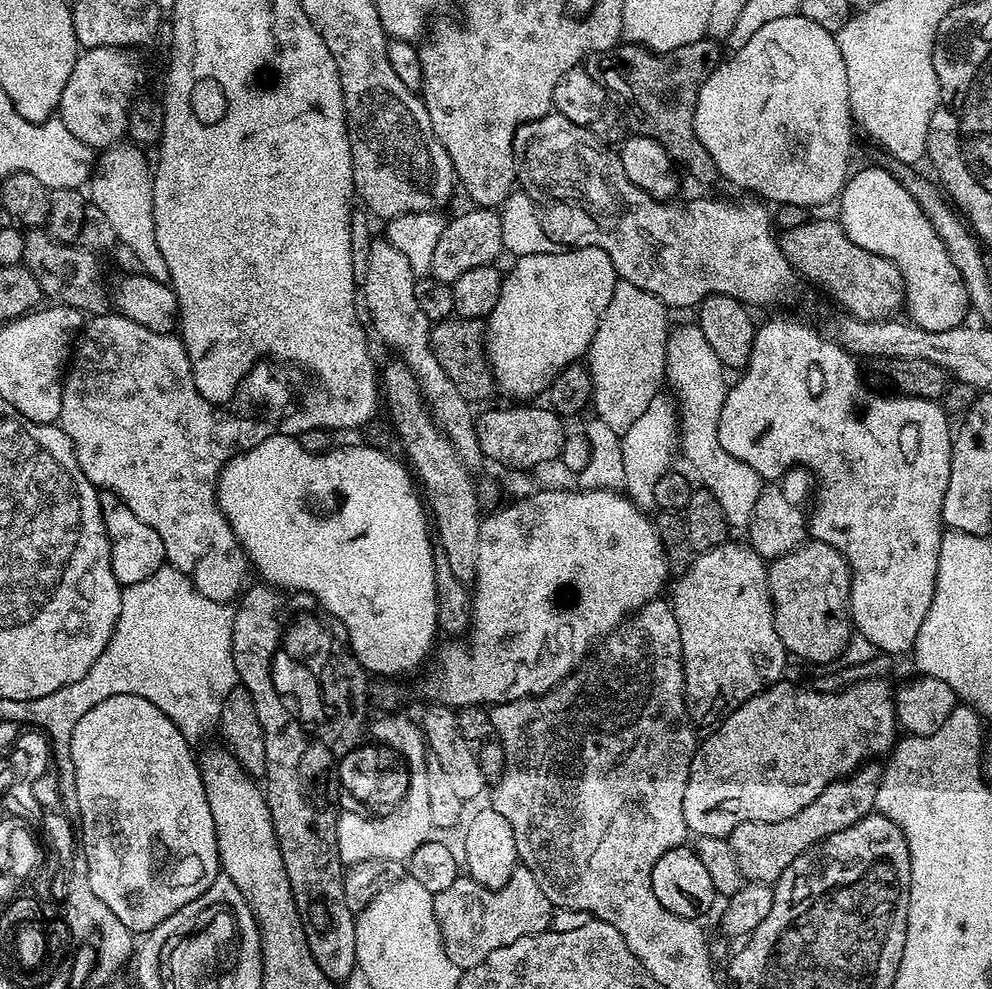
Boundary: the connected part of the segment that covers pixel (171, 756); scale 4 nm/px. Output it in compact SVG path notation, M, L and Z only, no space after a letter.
M114 694L114 698L106 698L106 702L98 702L94 710L86 710L82 718L74 726L74 734L70 738L70 754L68 759L72 762L72 772L70 775L70 784L74 789L75 796L78 798L78 810L80 811L80 827L78 829L78 840L82 845L82 860L86 867L86 878L90 882L90 890L114 914L116 923L126 926L128 931L133 934L147 934L153 932L170 914L182 910L194 898L198 898L208 889L216 877L221 875L220 859L218 858L218 846L216 845L216 831L214 830L214 814L210 814L210 802L206 802L206 790L200 777L200 766L197 753L192 753L193 745L146 698L138 698L134 694Z

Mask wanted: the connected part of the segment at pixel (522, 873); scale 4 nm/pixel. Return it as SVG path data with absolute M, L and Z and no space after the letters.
M523 866L514 869L512 877L501 889L487 889L486 886L479 885L467 874L457 875L446 890L435 893L432 897L434 902L434 914L438 918L438 930L442 934L442 946L446 954L450 954L450 962L460 969L473 968L486 958L486 954L494 954L494 950L502 950L502 946L510 946L510 942L518 942L518 938L533 936L539 932L549 931L554 913L554 905L546 894L542 894L542 886L530 874L530 870Z

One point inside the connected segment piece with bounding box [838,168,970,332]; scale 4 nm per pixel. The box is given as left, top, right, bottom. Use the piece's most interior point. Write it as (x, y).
(875, 209)

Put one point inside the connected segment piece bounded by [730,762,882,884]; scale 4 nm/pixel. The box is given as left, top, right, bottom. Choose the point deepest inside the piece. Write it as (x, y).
(764, 849)

